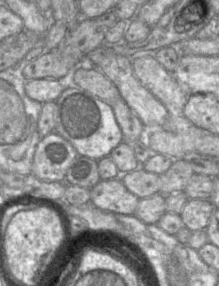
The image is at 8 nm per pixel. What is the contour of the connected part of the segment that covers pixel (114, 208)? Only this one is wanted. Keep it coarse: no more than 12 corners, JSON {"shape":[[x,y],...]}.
{"shape":[[120,177],[100,180],[90,204],[114,214],[134,215],[139,200]]}

